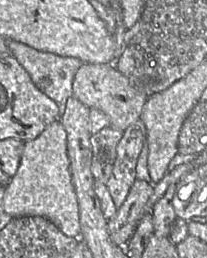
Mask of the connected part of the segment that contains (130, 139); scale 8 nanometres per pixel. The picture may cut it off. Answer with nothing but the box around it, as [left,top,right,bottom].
[108,119,146,208]

